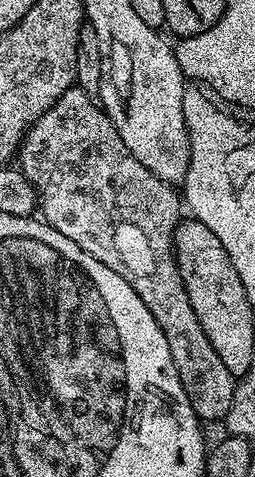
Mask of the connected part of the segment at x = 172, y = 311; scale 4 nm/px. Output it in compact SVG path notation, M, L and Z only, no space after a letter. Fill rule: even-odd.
M75 85L66 89L66 93L62 93L62 97L58 97L58 101L54 101L38 121L34 121L20 144L19 159L18 170L36 190L38 211L43 222L49 223L53 231L62 233L62 237L70 237L70 241L74 241L85 255L114 269L114 273L118 273L118 277L125 279L130 289L142 297L142 305L150 309L154 321L158 321L162 333L166 333L166 345L170 345L174 369L178 369L182 389L186 389L186 397L190 397L196 416L202 421L227 420L237 380L230 369L222 365L222 357L214 353L214 345L210 345L210 337L206 337L206 329L202 329L202 321L198 321L198 313L194 313L194 305L190 305L190 293L186 293L182 273L176 264L176 227L182 221L181 192L173 184L162 181L162 177L154 177L154 173L150 173L150 169L146 169L146 165L142 165L142 161L122 145L122 137L118 137L118 129L114 129L103 107Z

